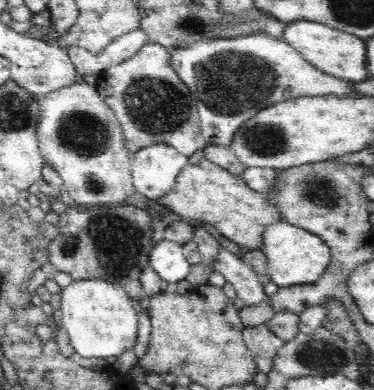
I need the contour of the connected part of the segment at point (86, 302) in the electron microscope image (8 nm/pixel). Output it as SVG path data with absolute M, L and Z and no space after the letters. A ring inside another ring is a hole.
M101 279L74 281L61 292L62 327L66 329L70 345L84 358L119 357L136 346L139 313L132 306L132 298L119 285Z

